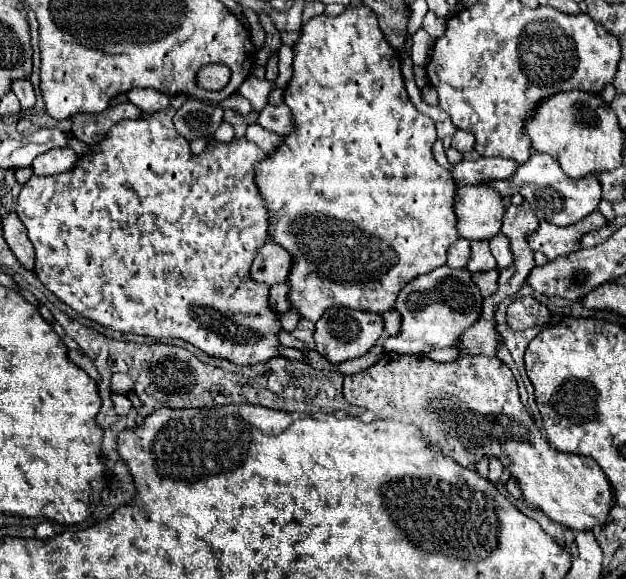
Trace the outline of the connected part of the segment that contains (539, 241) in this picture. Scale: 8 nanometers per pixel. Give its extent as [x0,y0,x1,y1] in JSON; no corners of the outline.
[528,211,606,261]

